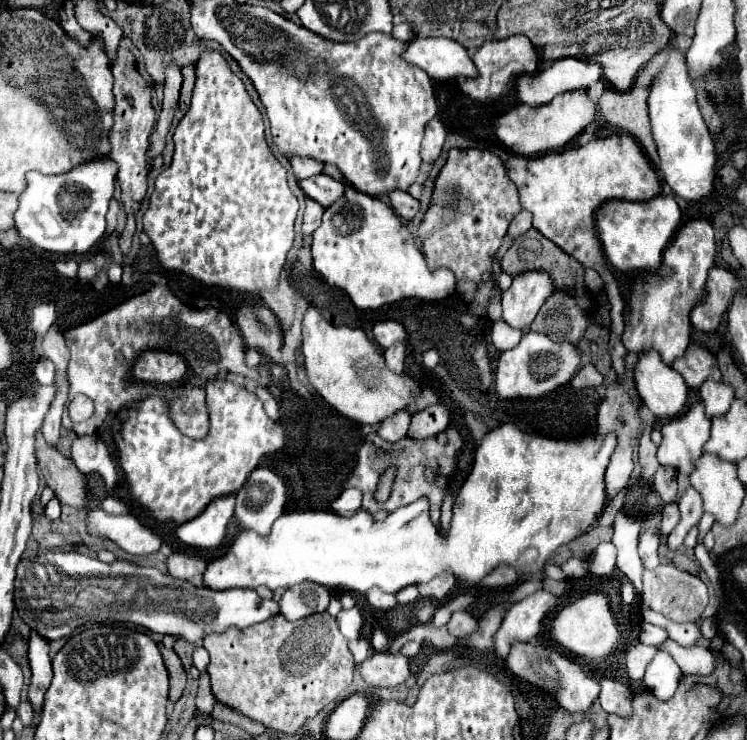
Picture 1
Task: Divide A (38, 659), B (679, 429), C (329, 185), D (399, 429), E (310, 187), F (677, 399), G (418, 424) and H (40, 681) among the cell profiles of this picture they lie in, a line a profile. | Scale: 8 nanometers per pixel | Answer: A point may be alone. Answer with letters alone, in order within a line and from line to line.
A H
B
C E
D
F
G

